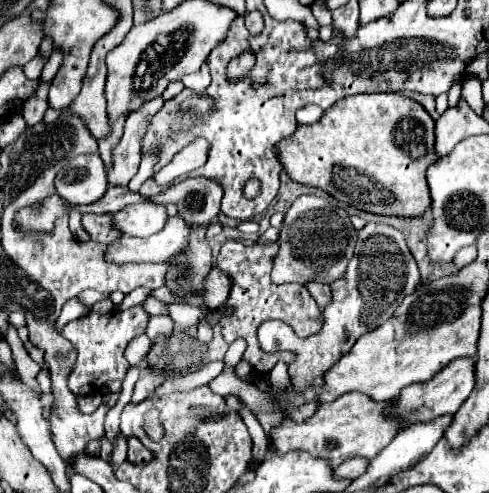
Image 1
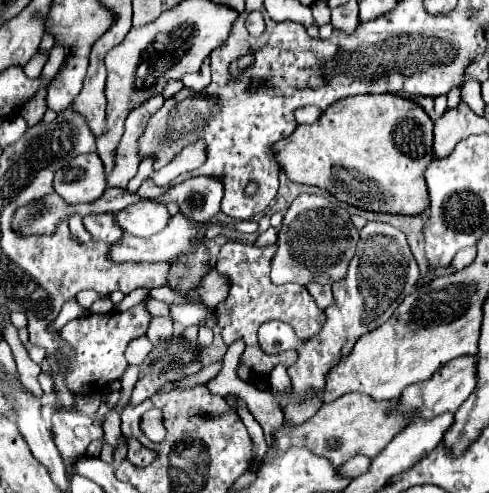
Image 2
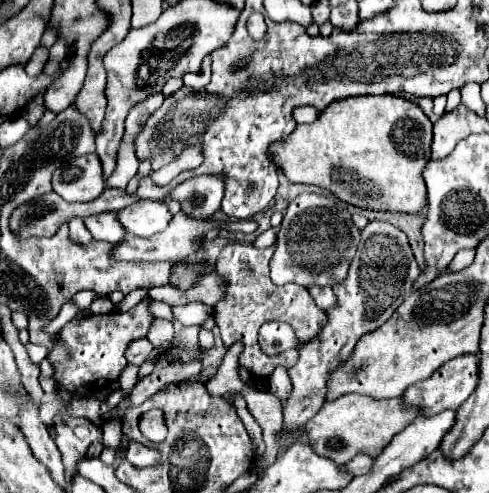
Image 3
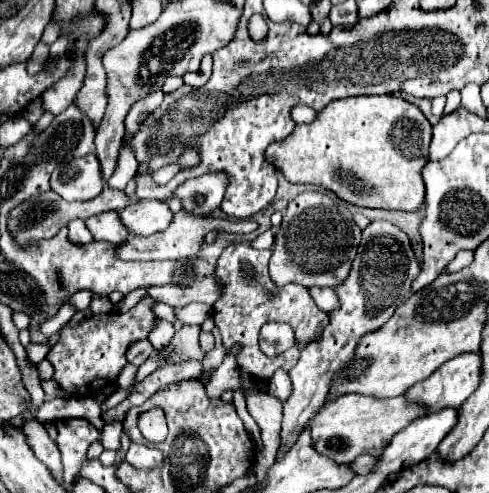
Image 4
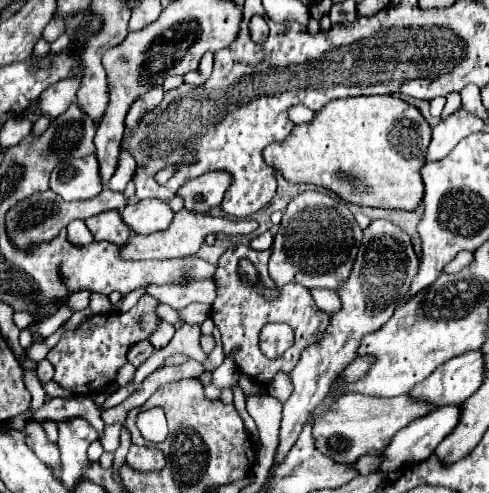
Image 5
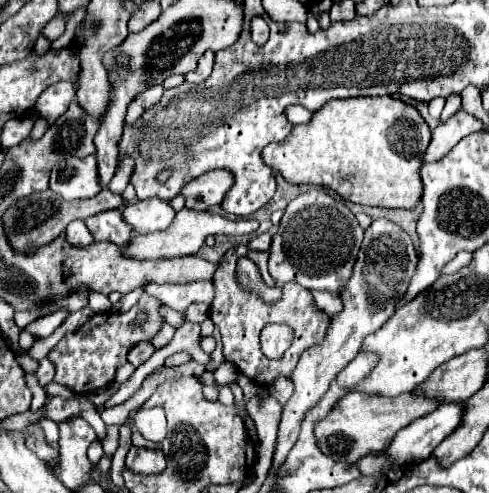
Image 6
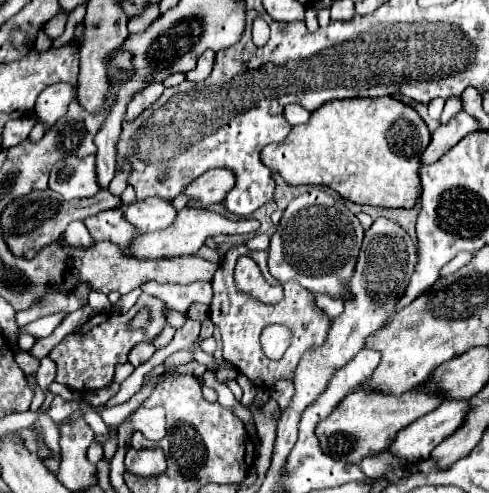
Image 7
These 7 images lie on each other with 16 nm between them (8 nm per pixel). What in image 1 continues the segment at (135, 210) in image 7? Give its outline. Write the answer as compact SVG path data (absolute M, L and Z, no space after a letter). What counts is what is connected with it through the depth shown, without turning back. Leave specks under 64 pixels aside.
M148 200L130 204L122 208L120 212L114 212L114 224L128 236L148 238L160 232L166 222L168 222L166 206L152 204Z

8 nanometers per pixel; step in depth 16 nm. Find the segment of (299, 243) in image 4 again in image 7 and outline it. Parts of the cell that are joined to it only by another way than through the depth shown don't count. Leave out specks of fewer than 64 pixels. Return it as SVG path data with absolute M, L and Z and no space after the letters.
M312 188L306 194L294 198L284 210L284 242L282 242L282 222L270 238L270 274L280 282L296 280L310 292L328 294L332 298L344 300L344 288L352 280L356 268L364 228L358 218L338 200L334 200L326 190Z

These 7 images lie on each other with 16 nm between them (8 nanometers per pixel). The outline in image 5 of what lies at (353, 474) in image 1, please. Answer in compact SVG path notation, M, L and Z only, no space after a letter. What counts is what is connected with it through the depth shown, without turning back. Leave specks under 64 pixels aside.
M360 456L358 462L354 464L358 472L376 472L376 468L380 468L380 456Z

